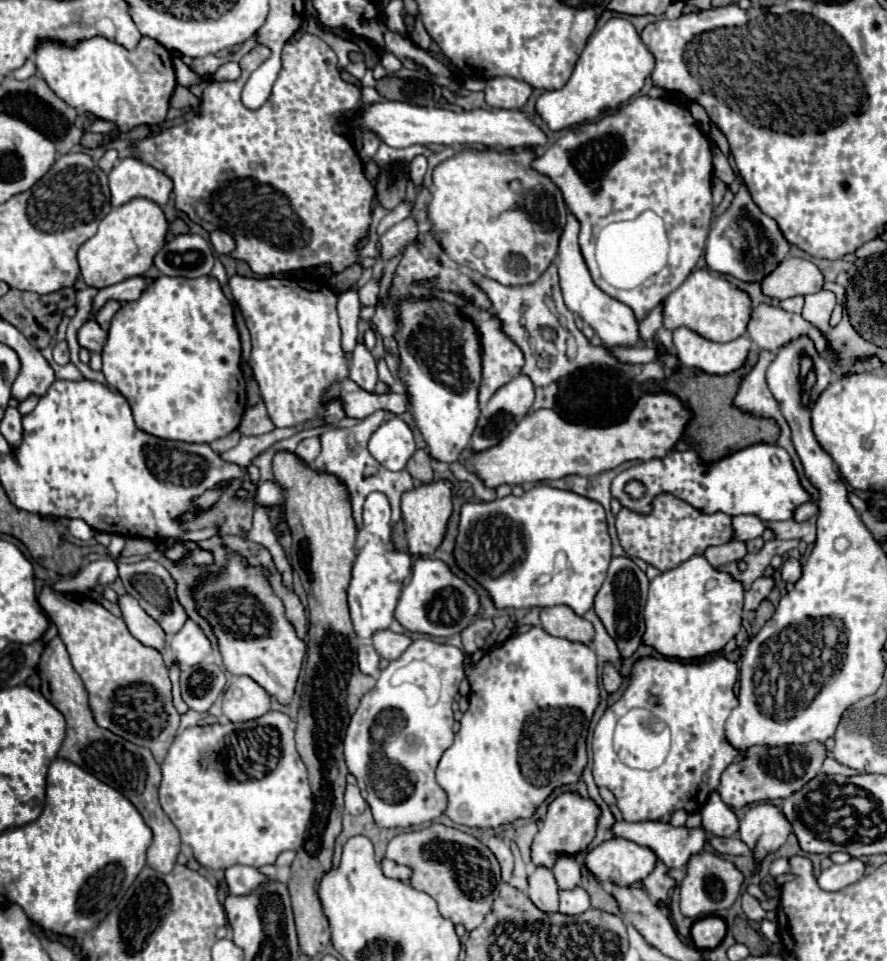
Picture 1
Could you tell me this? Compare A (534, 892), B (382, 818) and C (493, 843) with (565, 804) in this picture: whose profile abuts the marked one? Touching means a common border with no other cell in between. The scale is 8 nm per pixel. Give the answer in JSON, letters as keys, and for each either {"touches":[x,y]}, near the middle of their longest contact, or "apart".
{"A":{"touches":[542,865]},"B":"apart","C":"apart"}

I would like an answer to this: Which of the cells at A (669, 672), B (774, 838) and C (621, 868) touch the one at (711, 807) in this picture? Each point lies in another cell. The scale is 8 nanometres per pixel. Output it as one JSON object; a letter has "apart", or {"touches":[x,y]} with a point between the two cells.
{"A":{"touches":[707,799]},"B":{"touches":[739,827]},"C":"apart"}

